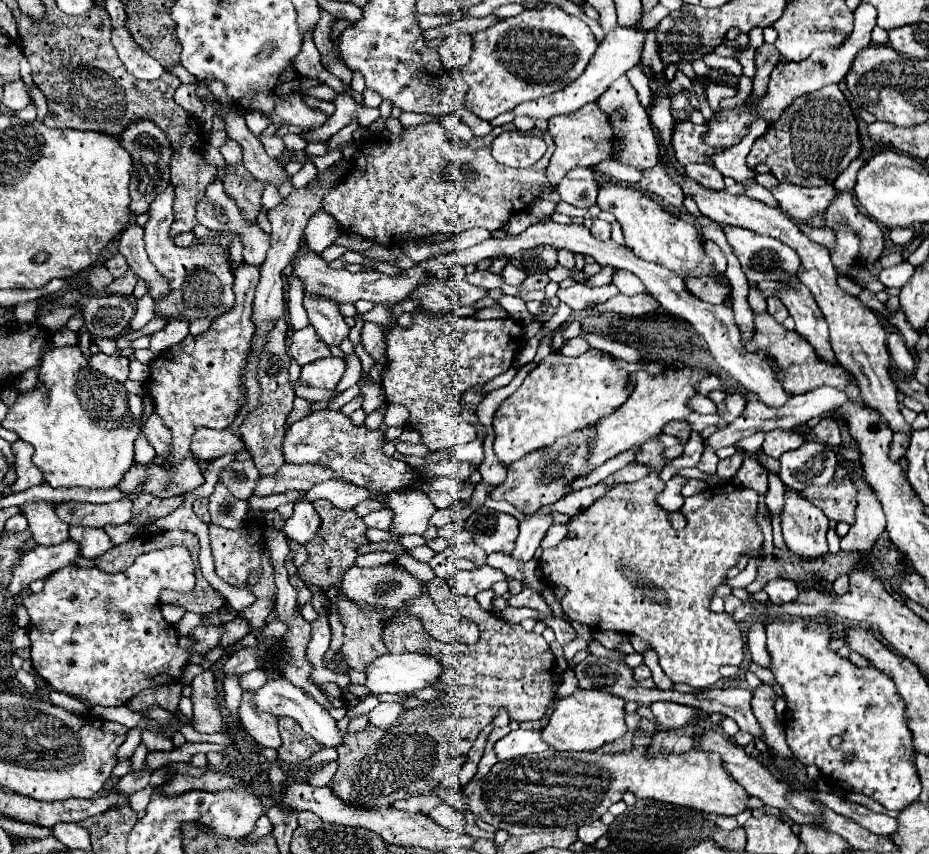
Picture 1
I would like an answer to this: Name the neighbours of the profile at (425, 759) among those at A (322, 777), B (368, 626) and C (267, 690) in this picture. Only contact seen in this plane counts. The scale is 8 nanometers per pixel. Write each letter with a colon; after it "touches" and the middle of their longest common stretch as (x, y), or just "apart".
A: touches (334, 773)
B: touches (382, 640)
C: touches (342, 742)

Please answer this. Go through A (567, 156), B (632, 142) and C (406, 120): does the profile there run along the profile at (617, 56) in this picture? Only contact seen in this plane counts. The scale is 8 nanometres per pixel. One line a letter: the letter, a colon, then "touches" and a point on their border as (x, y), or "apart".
A: touches (572, 113)
B: touches (608, 87)
C: apart

